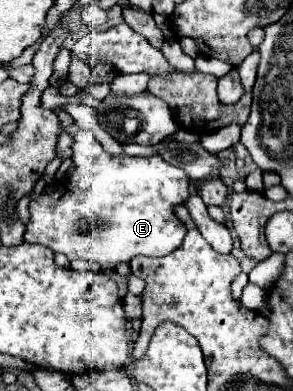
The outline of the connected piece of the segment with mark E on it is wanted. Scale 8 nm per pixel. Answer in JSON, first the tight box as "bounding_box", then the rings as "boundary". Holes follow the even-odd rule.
{"bounding_box":[24,123,190,269],"boundary":[[[72,123],[68,129],[74,137],[74,173],[70,177],[54,181],[54,191],[40,195],[30,201],[30,221],[26,223],[24,241],[46,245],[54,253],[64,253],[70,261],[86,259],[96,261],[102,269],[114,269],[120,263],[130,263],[136,255],[146,257],[162,257],[178,249],[186,235],[186,225],[176,217],[174,205],[182,205],[188,199],[190,177],[178,169],[168,165],[158,155],[152,157],[126,157],[126,155],[110,155],[102,149],[100,141],[86,129]],[[96,219],[96,231],[92,229],[92,221]]]}

